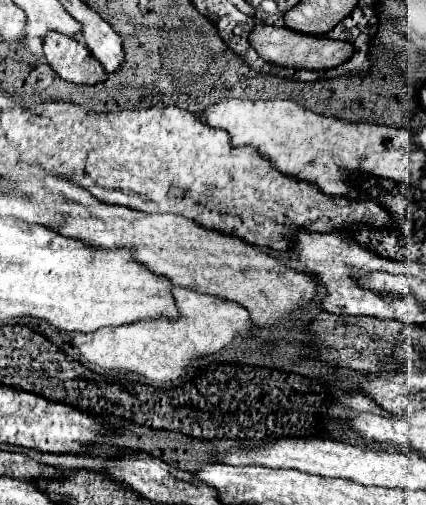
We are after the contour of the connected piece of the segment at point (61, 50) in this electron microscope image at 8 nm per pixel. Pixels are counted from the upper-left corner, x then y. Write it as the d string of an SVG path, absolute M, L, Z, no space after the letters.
M50 32L44 38L44 54L50 68L66 82L84 86L106 82L106 72L102 64L90 56L90 50L64 34Z

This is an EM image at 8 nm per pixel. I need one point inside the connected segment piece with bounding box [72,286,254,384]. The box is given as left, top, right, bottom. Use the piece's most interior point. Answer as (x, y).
(161, 350)

